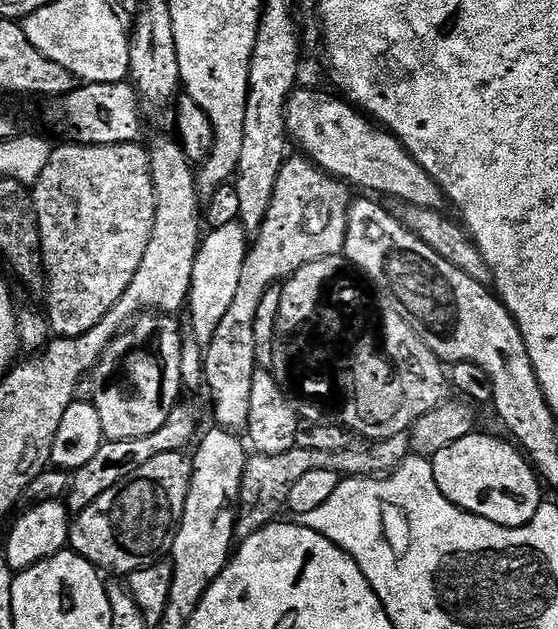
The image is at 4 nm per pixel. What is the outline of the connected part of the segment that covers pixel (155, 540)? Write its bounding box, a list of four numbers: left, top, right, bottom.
[68,451,193,574]

